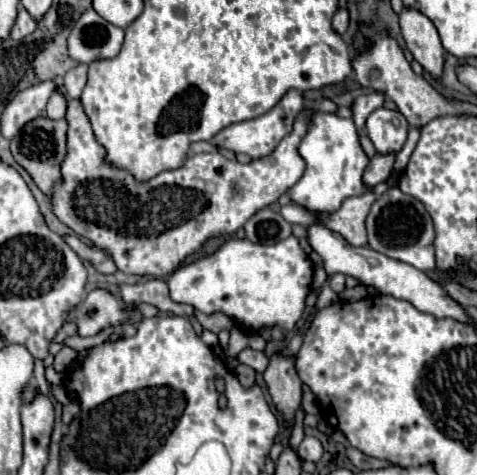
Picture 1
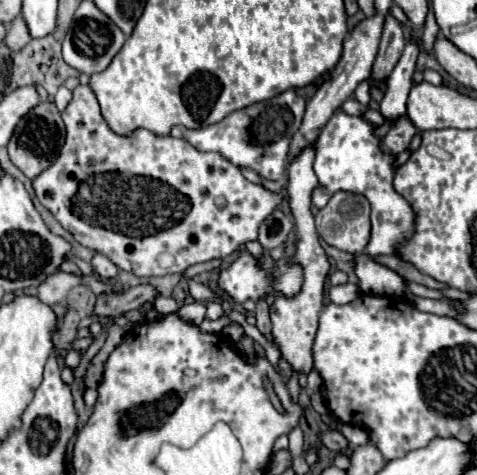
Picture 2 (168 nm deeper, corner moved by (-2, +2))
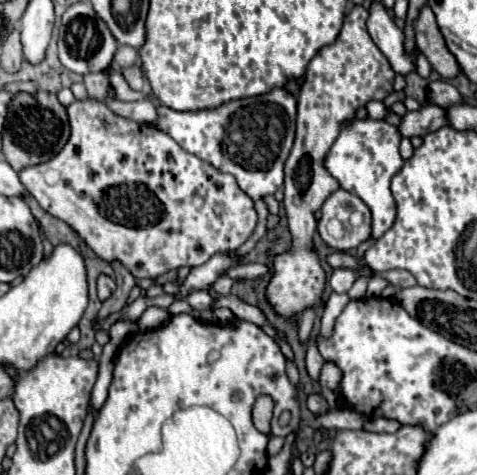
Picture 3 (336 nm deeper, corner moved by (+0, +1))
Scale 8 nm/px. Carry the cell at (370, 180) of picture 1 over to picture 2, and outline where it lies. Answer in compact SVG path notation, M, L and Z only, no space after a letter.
M400 116L400 120L396 120L390 132L384 136L382 148L390 154L398 154L410 146L416 134L418 134L418 128L412 124L412 120L408 116Z

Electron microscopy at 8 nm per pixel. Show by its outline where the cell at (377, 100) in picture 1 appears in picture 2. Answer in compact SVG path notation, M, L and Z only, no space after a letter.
M388 12L388 16L384 18L384 30L382 30L382 38L380 38L380 48L378 48L378 54L376 54L374 68L372 68L372 78L370 78L372 84L378 84L378 82L386 80L386 76L396 66L402 50L404 50L402 26L392 16L392 12Z

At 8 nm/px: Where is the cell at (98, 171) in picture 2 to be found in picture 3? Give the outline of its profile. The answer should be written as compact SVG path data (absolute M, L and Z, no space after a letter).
M86 97L86 99L76 99L72 101L68 107L68 121L70 121L70 139L68 143L64 145L64 149L52 157L50 161L46 163L40 163L40 165L32 165L32 167L26 167L20 171L20 181L22 185L26 187L26 191L38 201L38 205L48 211L50 215L66 221L76 233L78 237L104 261L112 263L112 261L120 261L136 279L142 279L142 277L158 277L158 275L164 275L166 271L172 271L172 269L178 269L178 267L198 267L198 265L204 265L212 255L216 253L230 253L234 249L238 249L256 229L256 223L258 223L258 215L256 215L256 209L254 209L254 201L238 187L236 179L230 175L230 173L222 173L218 171L216 167L212 167L210 163L194 157L192 153L184 151L170 135L166 135L164 131L160 131L158 127L154 125L148 125L148 123L138 123L138 121L132 121L132 119L126 119L126 117L120 117L116 115L108 105L104 105L102 101L94 99L94 97Z

